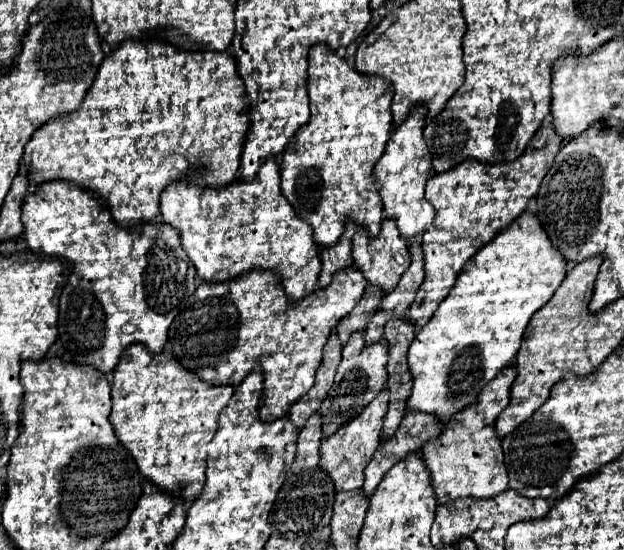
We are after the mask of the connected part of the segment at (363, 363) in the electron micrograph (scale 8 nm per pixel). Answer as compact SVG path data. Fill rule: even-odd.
M354 332L350 336L350 340L346 342L346 346L342 350L342 362L338 366L334 386L330 388L326 400L322 402L322 408L320 408L320 416L324 422L324 438L334 434L352 416L360 414L364 410L364 406L370 400L374 400L376 394L380 394L384 390L384 384L388 380L388 372L386 372L384 364L388 364L388 344L384 344L384 340L368 346L364 342L364 332Z

